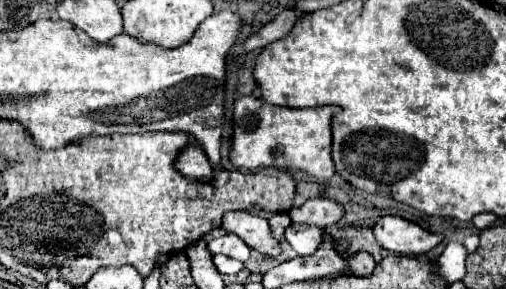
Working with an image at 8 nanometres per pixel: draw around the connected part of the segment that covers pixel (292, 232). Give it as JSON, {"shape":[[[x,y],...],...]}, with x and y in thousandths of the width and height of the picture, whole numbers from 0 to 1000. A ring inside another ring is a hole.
{"shape":[[[575,775],[563,796],[563,830],[579,851],[579,865],[591,886],[611,886],[626,865],[626,851],[634,844],[634,817],[638,796],[623,789],[623,782],[599,782],[599,775]]]}

